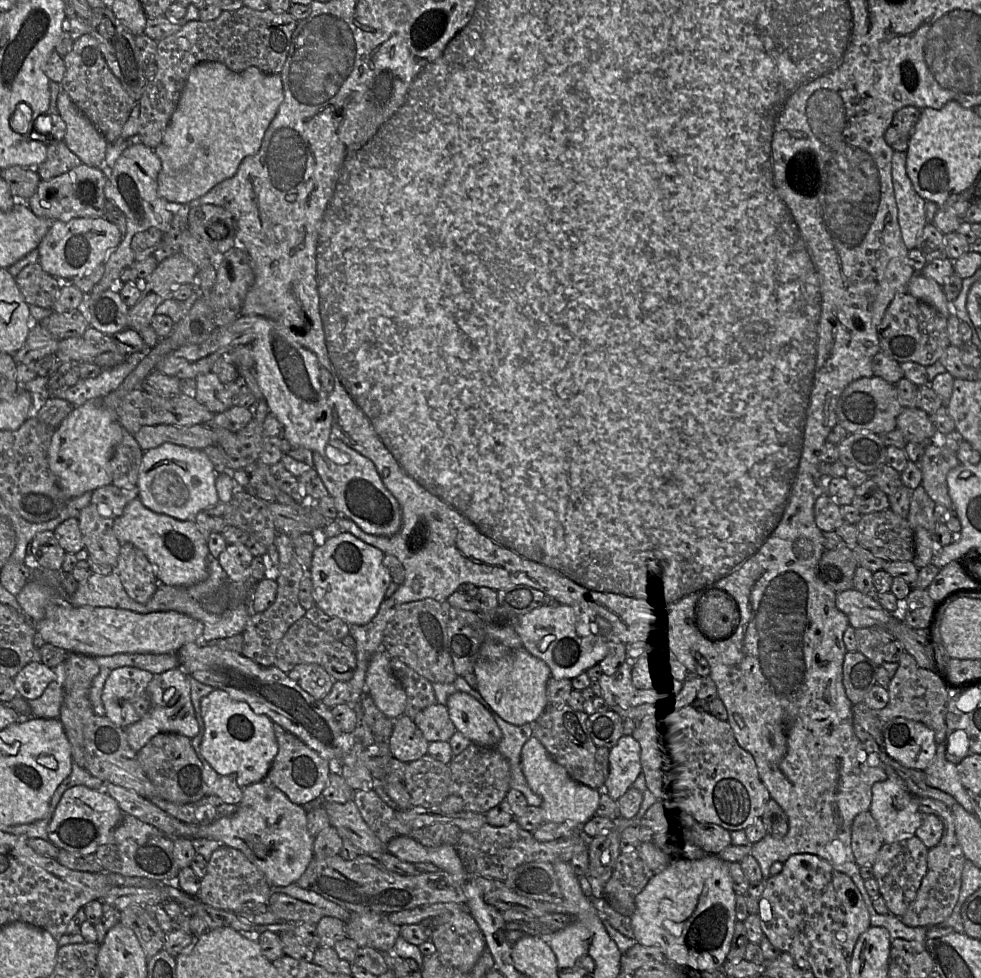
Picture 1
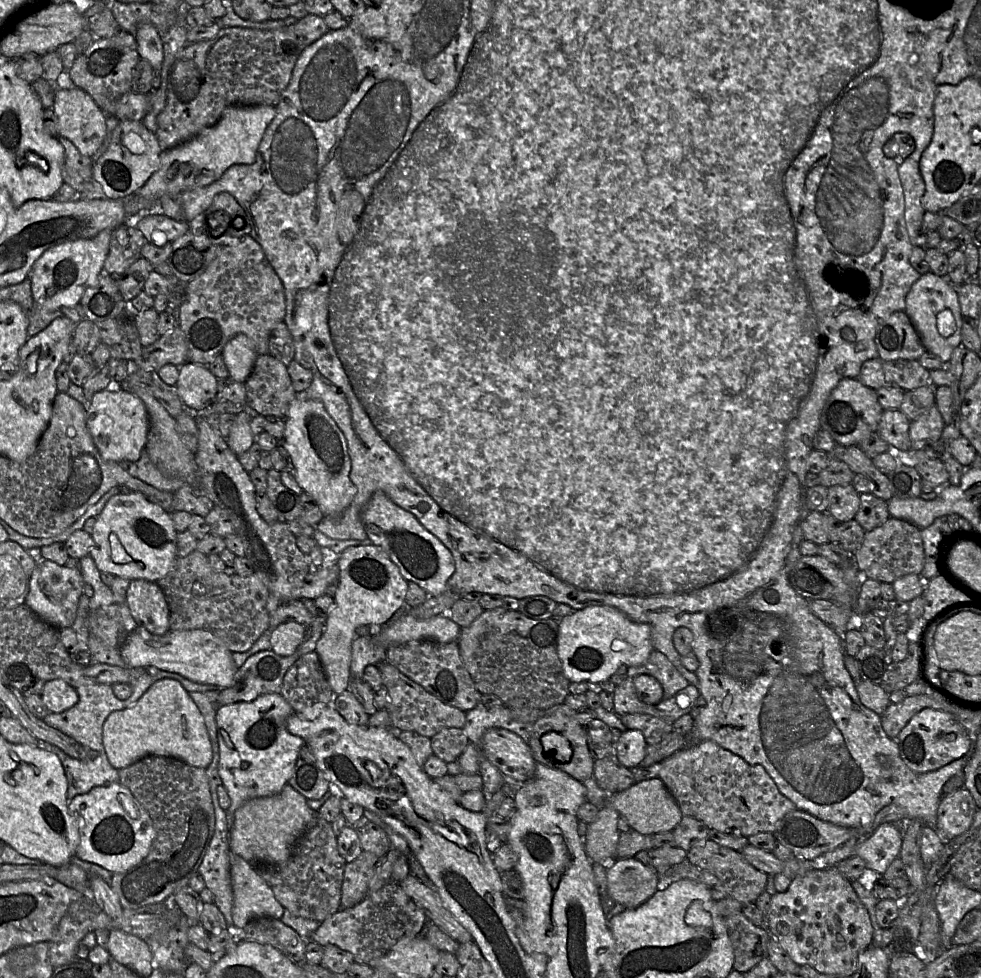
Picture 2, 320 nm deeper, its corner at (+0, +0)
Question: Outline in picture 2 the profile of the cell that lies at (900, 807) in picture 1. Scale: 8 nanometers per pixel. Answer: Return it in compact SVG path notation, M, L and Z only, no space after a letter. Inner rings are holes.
M883 823L868 838L851 839L809 863L812 869L825 869L857 855L866 862L868 876L881 876L898 858L902 842L901 823Z

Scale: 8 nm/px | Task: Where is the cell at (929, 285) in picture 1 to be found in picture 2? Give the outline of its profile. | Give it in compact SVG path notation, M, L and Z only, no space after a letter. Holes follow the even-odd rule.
M931 271L921 275L906 296L905 312L926 351L936 355L943 364L947 364L955 348L962 343L962 314L955 286L946 277L939 277Z

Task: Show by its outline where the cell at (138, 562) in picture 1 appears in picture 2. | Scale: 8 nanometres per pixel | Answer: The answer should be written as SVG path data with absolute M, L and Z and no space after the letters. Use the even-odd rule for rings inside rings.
M131 580L125 604L138 626L155 635L166 634L169 628L169 607L165 595L156 582Z

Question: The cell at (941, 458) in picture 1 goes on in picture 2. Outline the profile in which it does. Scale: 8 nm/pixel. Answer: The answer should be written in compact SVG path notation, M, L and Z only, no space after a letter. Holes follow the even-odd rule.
M910 450L906 454L898 454L900 463L914 467L922 479L927 480L935 488L949 484L949 475L941 458L928 458L921 450Z

